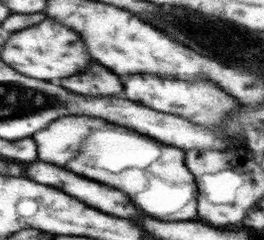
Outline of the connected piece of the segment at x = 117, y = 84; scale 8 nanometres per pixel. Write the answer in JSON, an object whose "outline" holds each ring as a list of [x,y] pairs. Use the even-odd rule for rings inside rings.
{"outline":[[[98,66],[94,72],[86,72],[86,76],[70,76],[70,80],[60,80],[64,88],[70,88],[74,94],[98,98],[98,96],[120,96],[124,92],[124,86],[120,78],[106,68]]]}

